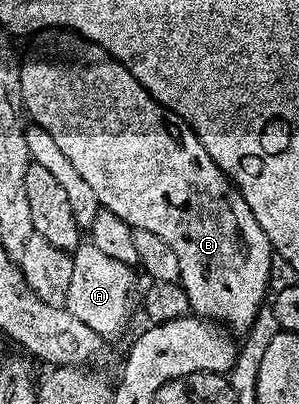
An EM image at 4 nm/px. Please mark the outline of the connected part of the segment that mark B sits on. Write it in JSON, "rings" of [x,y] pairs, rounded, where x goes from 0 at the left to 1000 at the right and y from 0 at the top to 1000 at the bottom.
{"rings":[[[231,79],[181,84],[191,87],[181,94],[157,97],[140,109],[137,126],[114,144],[94,146],[87,141],[74,151],[70,215],[77,218],[87,285],[120,309],[144,314],[157,327],[171,327],[184,356],[197,356],[197,366],[224,384],[224,396],[237,396],[237,406],[251,406],[264,436],[278,436],[278,446],[291,446],[291,455],[304,455],[304,468],[318,473],[318,485],[338,498],[348,517],[385,525],[385,535],[398,535],[448,569],[488,569],[492,574],[518,574],[518,584],[545,584],[545,594],[559,594],[559,604],[572,604],[572,614],[585,614],[585,636],[599,644],[599,673],[605,676],[599,696],[609,713],[625,723],[632,765],[656,785],[689,790],[712,802],[736,802],[769,819],[829,819],[876,750],[890,745],[886,715],[900,708],[900,676],[913,668],[913,649],[920,651],[913,606],[893,594],[880,564],[866,564],[866,545],[853,545],[853,525],[839,525],[826,495],[813,495],[806,473],[729,416],[719,396],[706,396],[706,386],[692,386],[692,366],[679,366],[666,337],[632,314],[632,304],[612,300],[575,272],[518,250],[485,225],[478,208],[465,208],[465,198],[452,198],[452,188],[438,188],[438,178],[408,153],[391,151],[388,144],[368,144],[361,129],[338,114],[324,114],[268,89],[247,89]]]}

